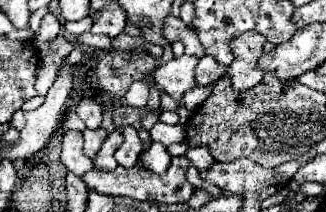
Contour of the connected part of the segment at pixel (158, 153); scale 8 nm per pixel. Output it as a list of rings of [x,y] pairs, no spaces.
[[[151,142],[147,150],[143,150],[143,154],[139,156],[141,164],[147,164],[147,168],[151,168],[153,172],[163,174],[169,168],[171,162],[171,154],[167,152],[167,148],[159,142]]]

